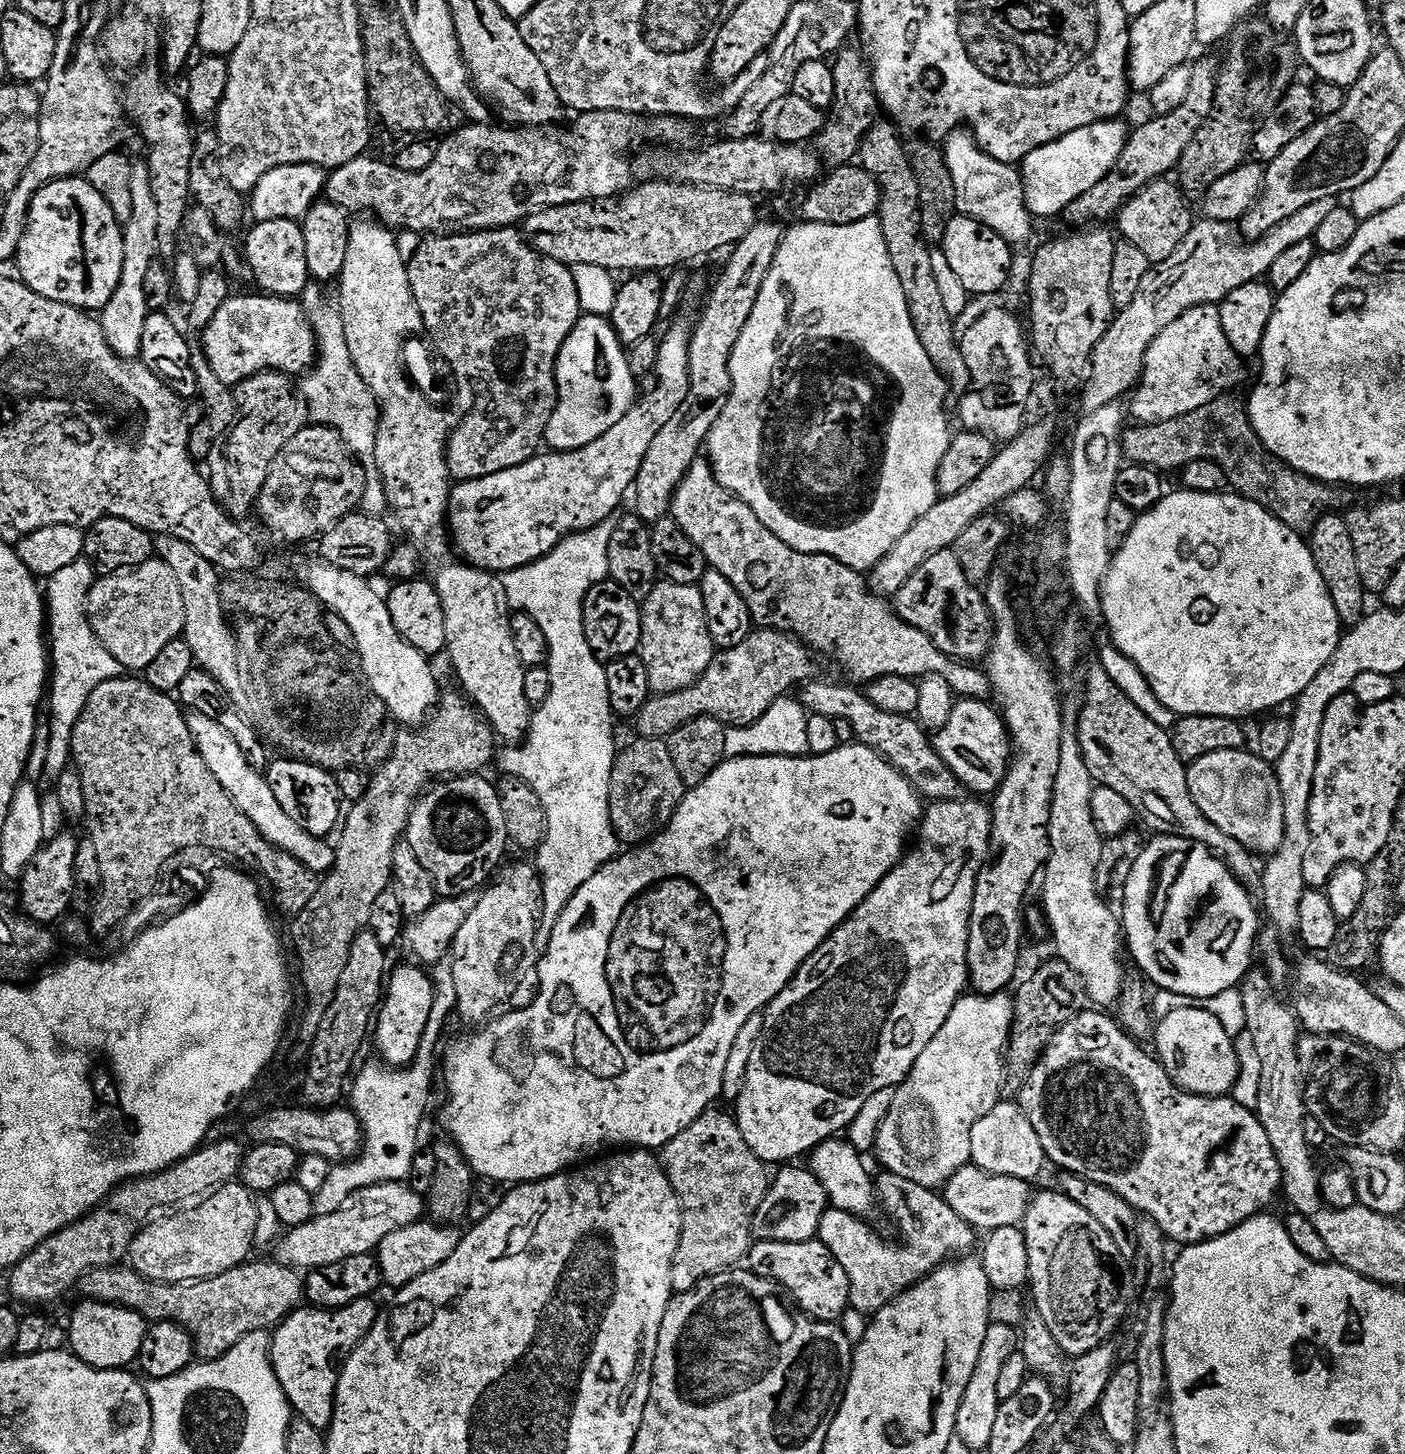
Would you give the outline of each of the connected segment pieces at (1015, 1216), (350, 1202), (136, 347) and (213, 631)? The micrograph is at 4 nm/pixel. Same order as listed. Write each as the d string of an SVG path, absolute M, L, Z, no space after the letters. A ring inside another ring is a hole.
M970 1162L950 1177L942 1189L942 1195L950 1210L958 1214L958 1218L965 1220L970 1227L987 1234L994 1230L1018 1228L1023 1225L1028 1207L1032 1205L1034 1195L1032 1187L1033 1185L1027 1180L990 1174Z
M407 1183L366 1186L352 1192L350 1198L346 1198L346 1202L334 1210L334 1214L313 1215L310 1222L287 1229L274 1256L281 1264L289 1264L297 1270L330 1266L334 1262L354 1258L354 1254L375 1253L386 1234L394 1234L394 1230L421 1223L425 1216L425 1197Z
M133 163L130 191L130 218L123 225L122 278L118 290L114 290L114 298L110 298L110 302L98 316L110 350L114 350L114 354L118 354L124 360L134 360L139 357L142 346L142 326L146 326L146 318L149 314L146 306L146 290L142 290L142 282L146 282L146 270L150 270L150 266L158 260L158 202L154 202L154 194L150 190L147 163Z
M156 536L154 552L166 566L170 566L170 570L174 570L174 578L178 578L184 603L182 639L190 646L195 667L210 674L210 678L214 678L214 682L225 693L238 691L240 680L242 684L242 657L240 648L236 645L236 634L230 627L229 617L220 601L221 573L210 562L206 562L206 558L202 558L194 546L182 542L182 538Z

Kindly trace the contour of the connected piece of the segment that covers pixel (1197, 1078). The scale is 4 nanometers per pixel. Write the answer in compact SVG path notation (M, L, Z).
M1200 1006L1174 1009L1159 1017L1154 1046L1155 1055L1181 1092L1192 1092L1196 1096L1226 1096L1233 1091L1239 1076L1233 1038L1226 1034L1218 1018Z

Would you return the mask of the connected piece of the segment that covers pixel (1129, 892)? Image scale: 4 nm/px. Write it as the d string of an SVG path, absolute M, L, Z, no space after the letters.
M1157 835L1156 840L1149 839L1144 845L1144 852L1138 858L1138 862L1134 862L1134 870L1130 870L1130 878L1126 882L1126 886L1122 889L1122 897L1124 896L1124 916L1122 912L1122 932L1126 937L1126 948L1132 951L1132 956L1136 959L1136 964L1141 973L1151 983L1156 983L1155 987L1162 991L1172 992L1174 995L1192 997L1197 1002L1204 999L1210 999L1214 995L1220 994L1222 991L1236 988L1248 975L1252 964L1252 951L1257 951L1258 936L1256 940L1256 931L1260 928L1260 920L1262 924L1262 916L1258 911L1258 904L1251 900L1249 889L1245 888L1236 875L1226 867L1226 865L1213 855L1206 846L1196 844L1192 840L1186 838L1178 838L1177 836L1161 836Z

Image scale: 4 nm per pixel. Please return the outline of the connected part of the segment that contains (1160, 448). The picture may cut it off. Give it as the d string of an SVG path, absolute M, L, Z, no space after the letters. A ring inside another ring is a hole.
M1225 394L1206 406L1198 406L1198 410L1190 410L1190 414L1157 424L1141 423L1136 426L1140 428L1129 427L1122 437L1125 461L1164 474L1171 468L1185 468L1190 462L1218 462L1228 479L1228 488L1235 495L1258 502L1258 506L1265 508L1271 516L1301 534L1310 534L1321 518L1345 507L1339 487L1310 478L1269 454L1248 421L1245 405L1232 398Z

